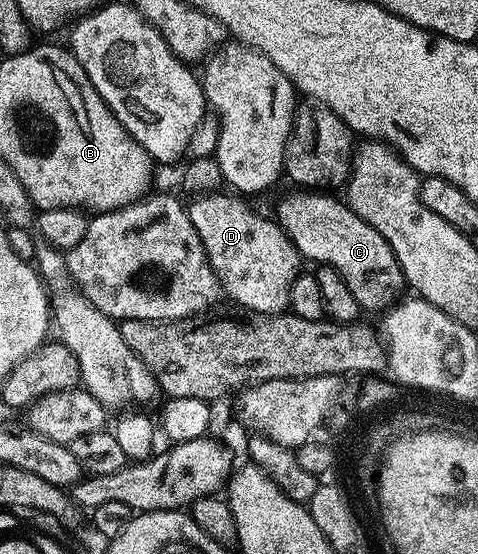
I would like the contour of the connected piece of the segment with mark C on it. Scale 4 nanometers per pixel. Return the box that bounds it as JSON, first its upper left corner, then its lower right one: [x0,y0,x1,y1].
[275,188,405,311]

